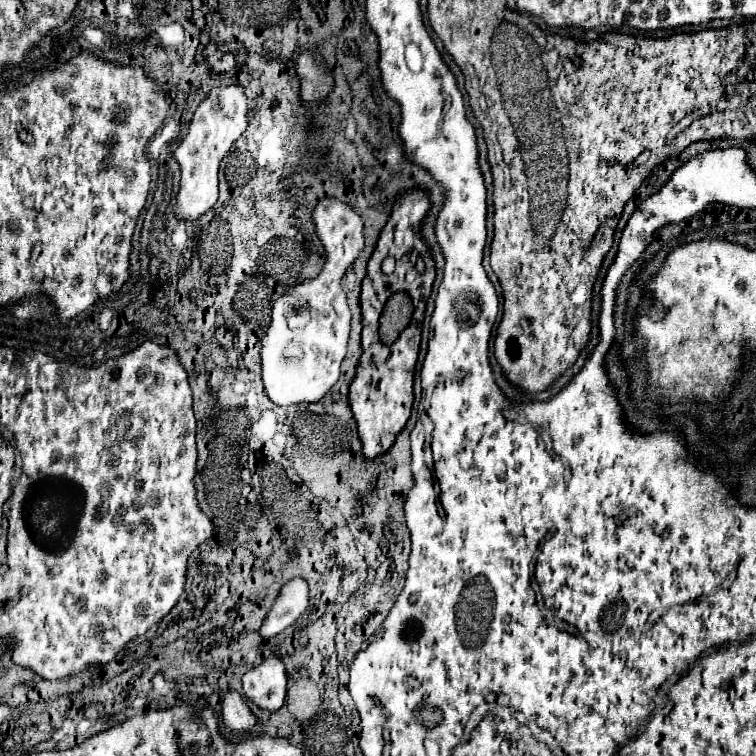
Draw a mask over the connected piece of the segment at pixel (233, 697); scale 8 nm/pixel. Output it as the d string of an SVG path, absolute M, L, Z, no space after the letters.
M230 692L230 694L224 696L224 700L222 700L222 716L224 716L226 728L230 732L234 732L234 734L242 734L244 730L248 730L248 728L252 728L256 724L256 718L250 712L248 704L236 692Z

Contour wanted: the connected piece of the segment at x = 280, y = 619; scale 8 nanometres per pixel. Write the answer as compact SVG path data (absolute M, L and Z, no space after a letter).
M294 578L284 588L284 594L280 596L280 600L276 600L270 612L266 614L260 626L260 636L272 638L280 634L290 624L294 624L306 608L308 608L308 586L302 578Z

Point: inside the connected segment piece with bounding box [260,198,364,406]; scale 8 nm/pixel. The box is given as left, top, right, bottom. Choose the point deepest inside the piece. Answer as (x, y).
(302, 349)

